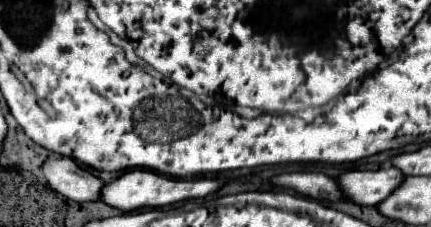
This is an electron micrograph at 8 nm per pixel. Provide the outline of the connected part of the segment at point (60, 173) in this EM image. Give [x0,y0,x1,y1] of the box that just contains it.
[43,157,105,203]

